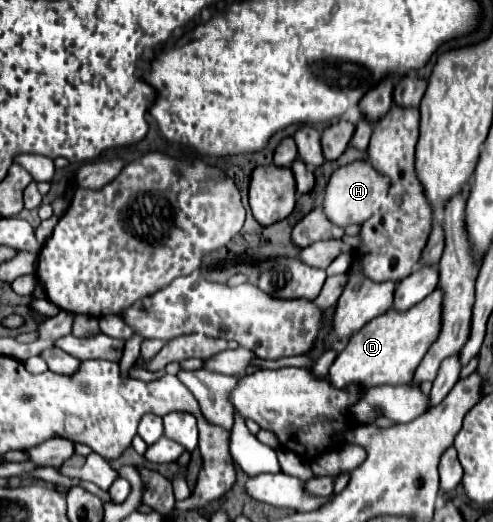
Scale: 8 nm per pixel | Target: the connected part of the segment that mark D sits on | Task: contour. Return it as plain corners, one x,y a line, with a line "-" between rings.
437,287
429,297
425,297
411,309
389,309
369,321
349,339
347,347
337,355
335,363
329,369
331,383
339,389
351,383
359,383
361,387
371,389
377,385
403,385
411,381
417,365
441,333
441,307
443,291
441,287

